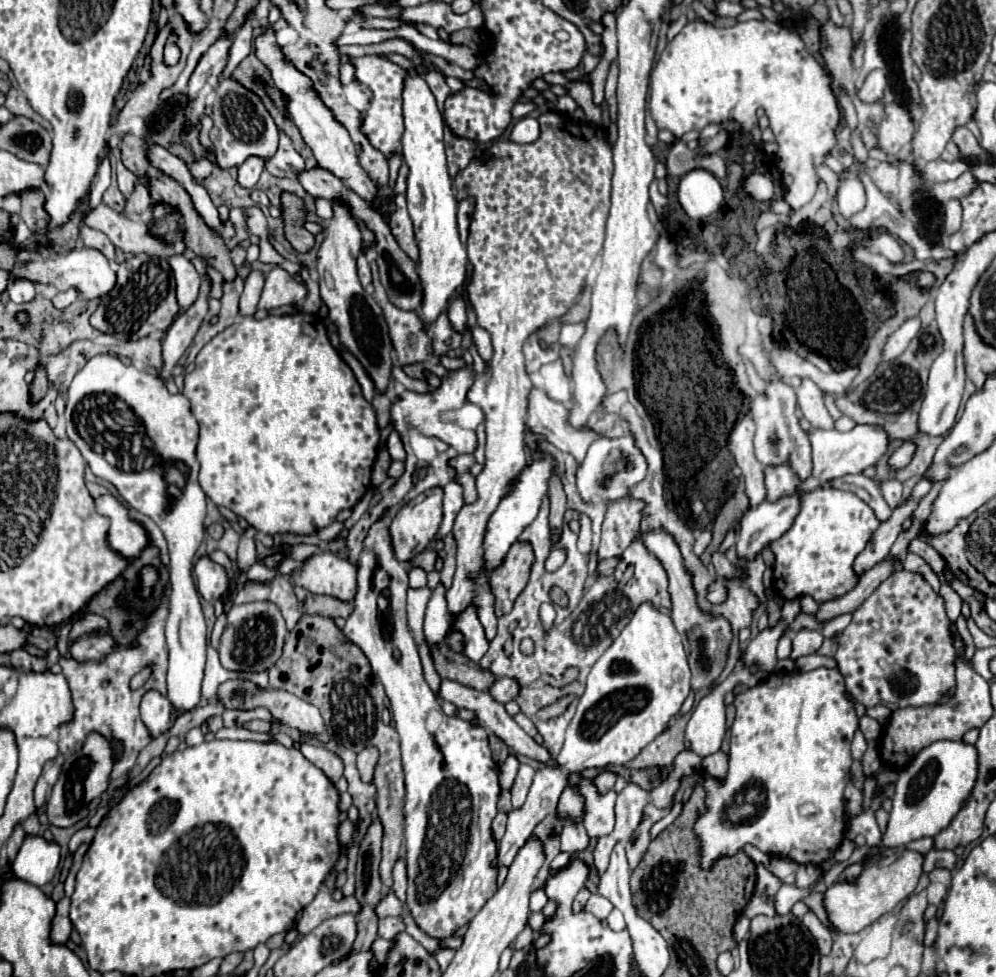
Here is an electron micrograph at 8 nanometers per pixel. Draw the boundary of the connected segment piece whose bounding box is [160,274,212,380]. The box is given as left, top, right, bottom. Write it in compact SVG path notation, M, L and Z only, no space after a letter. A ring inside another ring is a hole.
M210 274L202 276L202 286L200 286L200 296L198 300L182 312L174 324L168 328L164 340L162 340L162 356L164 356L164 368L160 370L162 380L172 378L172 368L176 366L178 358L186 352L186 348L192 344L206 312L208 312L208 298L210 298L210 284L212 278Z

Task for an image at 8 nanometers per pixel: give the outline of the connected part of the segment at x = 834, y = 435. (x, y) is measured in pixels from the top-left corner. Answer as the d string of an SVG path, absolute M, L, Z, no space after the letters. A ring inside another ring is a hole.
M856 424L850 432L810 430L808 438L812 444L814 472L808 480L802 482L800 490L814 490L818 486L824 486L830 478L840 478L846 474L860 474L866 468L874 466L888 452L888 446L890 446L888 432L878 424Z

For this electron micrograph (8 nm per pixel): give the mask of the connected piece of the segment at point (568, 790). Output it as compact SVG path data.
M566 786L558 806L556 806L556 816L566 820L574 820L574 822L582 822L582 814L584 814L584 796L578 792L578 786Z

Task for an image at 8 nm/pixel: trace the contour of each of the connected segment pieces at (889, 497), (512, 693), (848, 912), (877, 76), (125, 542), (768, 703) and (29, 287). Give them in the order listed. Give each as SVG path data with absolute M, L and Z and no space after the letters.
M896 478L882 480L882 482L880 482L880 490L882 490L884 500L890 504L890 508L898 506L898 502L902 500L902 482L896 480Z
M498 678L494 682L494 686L490 688L490 694L502 704L514 700L518 696L518 692L520 692L520 684L514 678Z
M904 848L904 850L898 850L896 854L890 854L866 866L856 884L830 886L826 890L826 900L824 900L830 922L840 932L860 932L862 928L878 920L882 914L890 912L898 902L906 900L914 892L918 878L922 876L922 862L924 862L924 854Z
M872 70L864 80L858 96L862 102L878 102L886 90L886 74L884 70Z
M102 494L94 502L98 514L110 520L110 532L108 532L110 548L116 550L122 558L136 560L146 548L148 540L144 526L132 520L128 508L122 502L118 502L118 498L114 498L112 494Z
M816 668L812 672L772 672L766 682L736 696L728 776L724 780L706 778L708 812L694 824L694 834L702 842L702 868L710 868L720 856L740 852L744 844L798 864L820 866L832 858L844 838L844 786L852 764L850 742L858 728L858 716L844 692L838 668Z
M22 280L14 282L14 284L10 286L8 294L10 294L10 300L12 300L12 302L18 302L18 304L32 302L34 296L36 296L36 292L34 292L34 284L30 284L30 282L22 282Z

